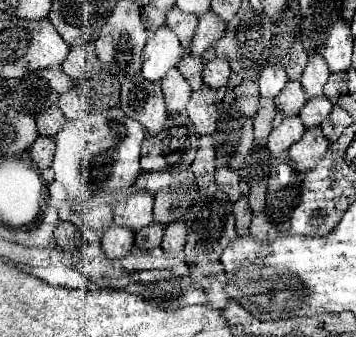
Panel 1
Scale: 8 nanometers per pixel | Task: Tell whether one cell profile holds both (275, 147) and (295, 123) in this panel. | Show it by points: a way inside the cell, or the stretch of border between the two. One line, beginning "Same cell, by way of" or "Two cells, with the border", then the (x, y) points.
Same cell, by way of (291, 132)

